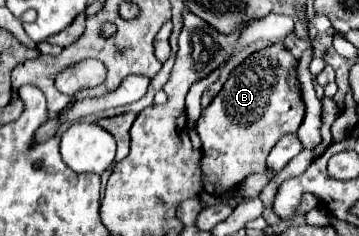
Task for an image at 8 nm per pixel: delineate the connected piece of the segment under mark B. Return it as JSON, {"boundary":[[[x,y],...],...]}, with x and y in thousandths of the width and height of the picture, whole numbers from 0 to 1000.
{"boundary":[[[763,186],[741,212],[724,212],[685,246],[663,288],[646,297],[635,347],[624,356],[618,390],[563,466],[546,521],[546,555],[563,593],[563,763],[574,814],[624,814],[624,805],[657,805],[663,780],[680,763],[680,746],[702,729],[735,729],[741,720],[741,669],[758,636],[758,619],[808,559],[825,559],[847,500],[847,432],[836,415],[830,373],[813,381],[797,356],[797,322],[808,280],[819,271],[819,237],[802,220],[791,186]]]}

